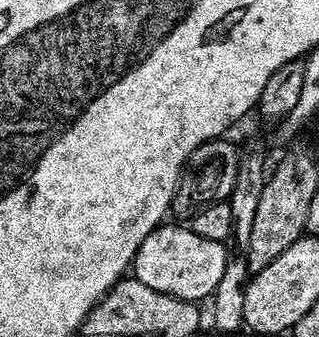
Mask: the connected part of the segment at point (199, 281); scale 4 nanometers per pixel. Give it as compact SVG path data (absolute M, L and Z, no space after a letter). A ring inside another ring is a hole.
M168 226L157 227L148 234L146 241L142 241L131 265L134 277L142 281L142 285L150 285L150 289L158 289L179 299L207 300L222 281L222 269L226 269L229 248L218 241L206 241L206 237L198 237L191 226Z

